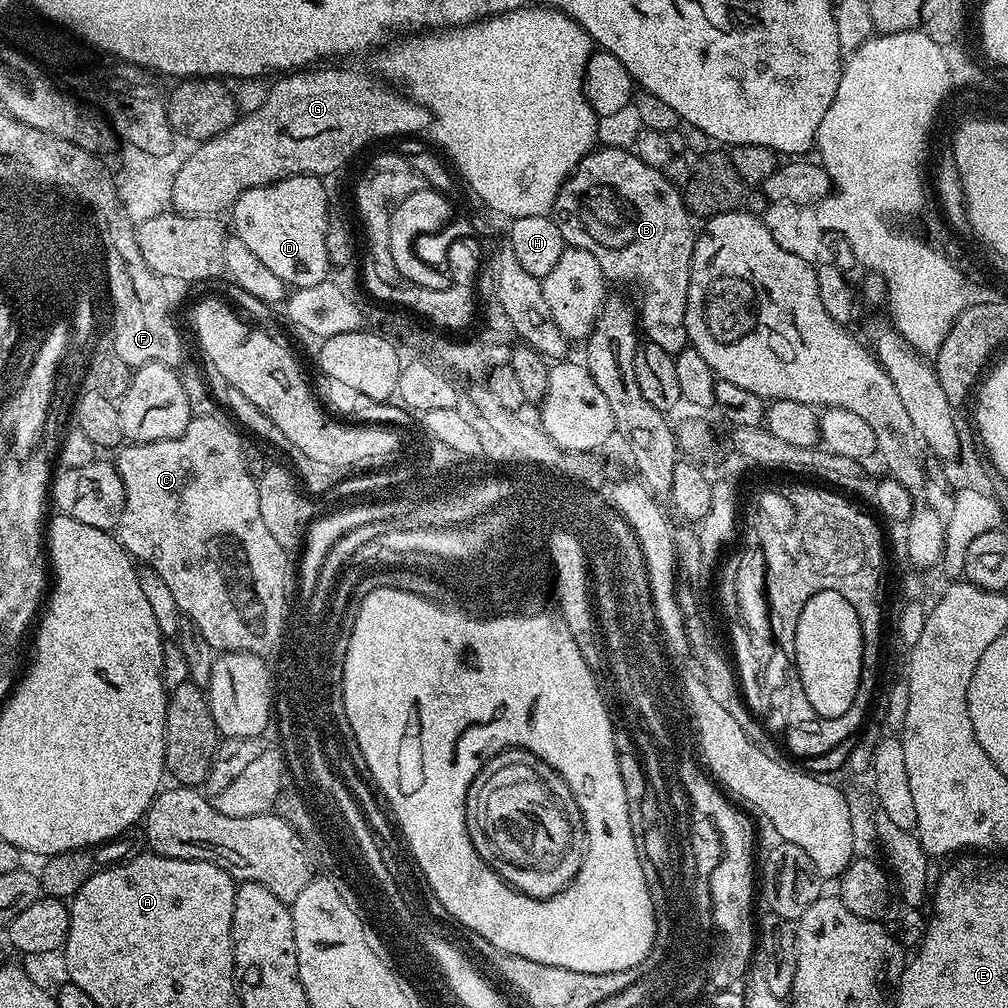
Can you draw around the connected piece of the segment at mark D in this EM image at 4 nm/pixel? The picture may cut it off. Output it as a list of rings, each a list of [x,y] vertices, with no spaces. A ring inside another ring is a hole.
[[[291,176],[246,190],[230,209],[237,238],[246,242],[251,252],[293,289],[318,286],[330,276],[326,252],[330,207],[324,184],[318,176]]]

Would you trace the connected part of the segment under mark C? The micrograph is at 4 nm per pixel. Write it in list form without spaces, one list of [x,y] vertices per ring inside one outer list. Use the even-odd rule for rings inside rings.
[[[193,415],[192,421],[182,430],[178,438],[170,438],[166,442],[146,442],[145,444],[125,443],[115,453],[114,463],[126,490],[126,502],[122,510],[122,518],[116,523],[115,535],[120,545],[127,550],[133,561],[153,568],[166,582],[170,594],[174,594],[174,602],[178,602],[181,613],[189,620],[199,632],[201,640],[209,644],[217,653],[222,652],[252,652],[255,649],[269,649],[280,637],[281,617],[284,611],[286,592],[294,588],[294,564],[290,561],[290,553],[278,546],[277,540],[270,534],[266,522],[262,522],[262,509],[258,507],[258,486],[256,479],[247,470],[244,452],[245,442],[240,441],[241,433],[231,423],[219,420],[216,416]]]

